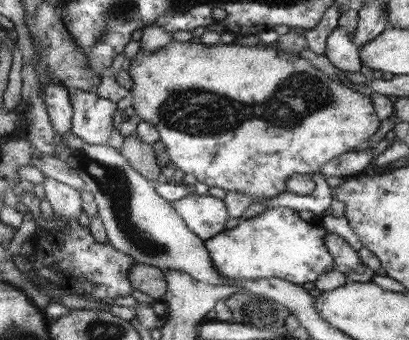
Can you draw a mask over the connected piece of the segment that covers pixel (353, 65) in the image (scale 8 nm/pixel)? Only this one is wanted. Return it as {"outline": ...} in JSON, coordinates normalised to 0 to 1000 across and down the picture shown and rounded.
{"outline":[[[819,79],[800,109],[795,165],[804,182],[848,212],[873,212],[883,203],[885,174],[878,165],[875,132],[858,118],[839,79]]]}

